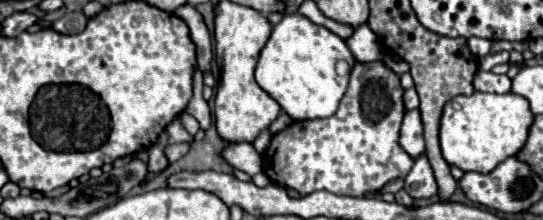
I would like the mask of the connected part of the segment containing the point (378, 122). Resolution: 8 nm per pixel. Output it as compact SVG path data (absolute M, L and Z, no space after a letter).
M382 61L356 63L350 73L348 89L340 101L338 111L326 119L294 121L280 133L276 133L262 155L262 171L266 177L286 189L296 189L302 197L314 191L330 191L336 195L362 197L364 193L376 193L386 183L398 177L406 177L414 165L414 159L400 147L400 125L404 119L404 89L400 77Z

